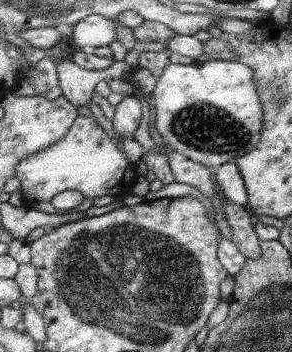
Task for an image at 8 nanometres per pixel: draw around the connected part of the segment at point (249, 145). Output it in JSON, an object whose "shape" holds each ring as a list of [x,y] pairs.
{"shape":[[[207,60],[204,63],[180,65],[171,63],[166,67],[153,93],[155,101],[155,128],[161,137],[176,151],[213,169],[225,163],[236,162],[256,149],[262,139],[266,113],[258,89],[254,85],[254,69],[241,62]]]}

